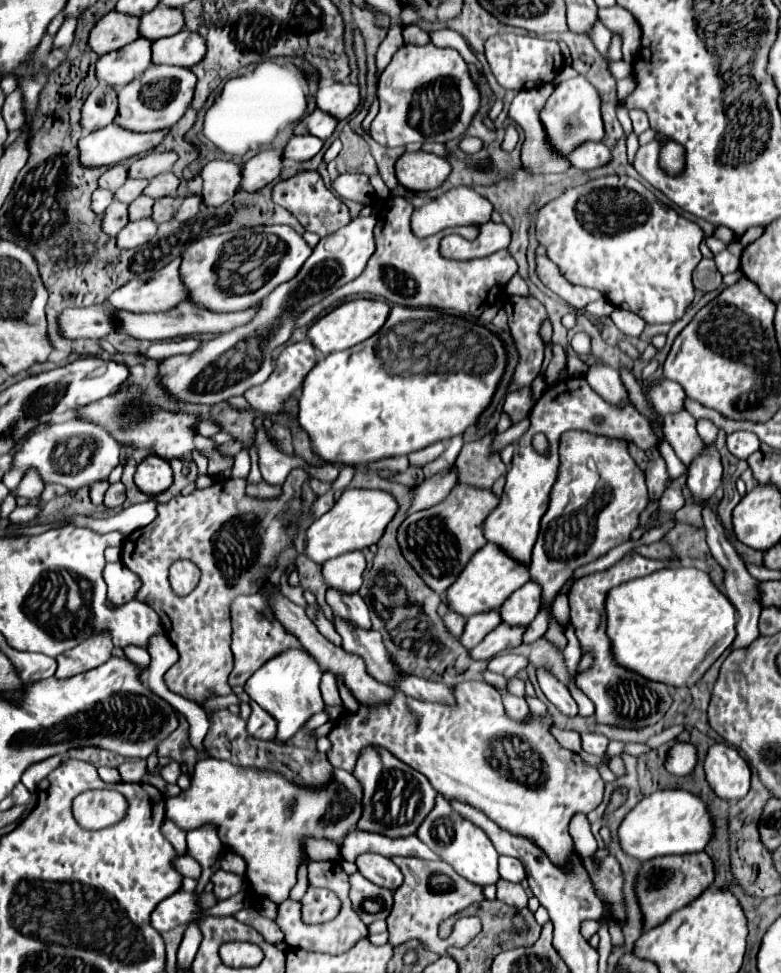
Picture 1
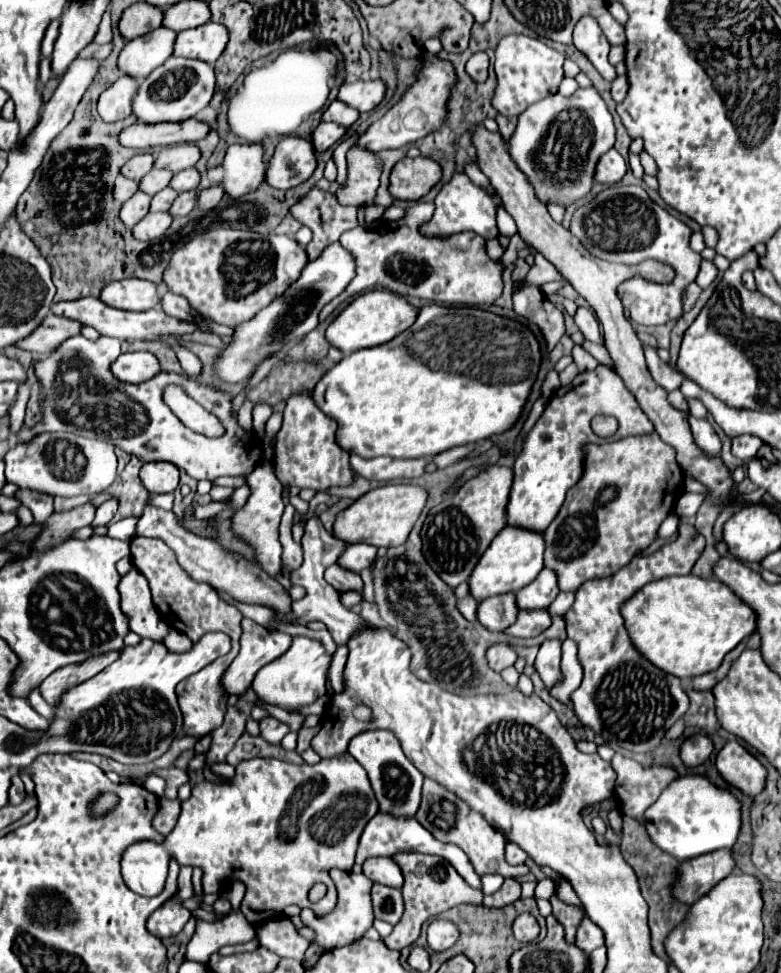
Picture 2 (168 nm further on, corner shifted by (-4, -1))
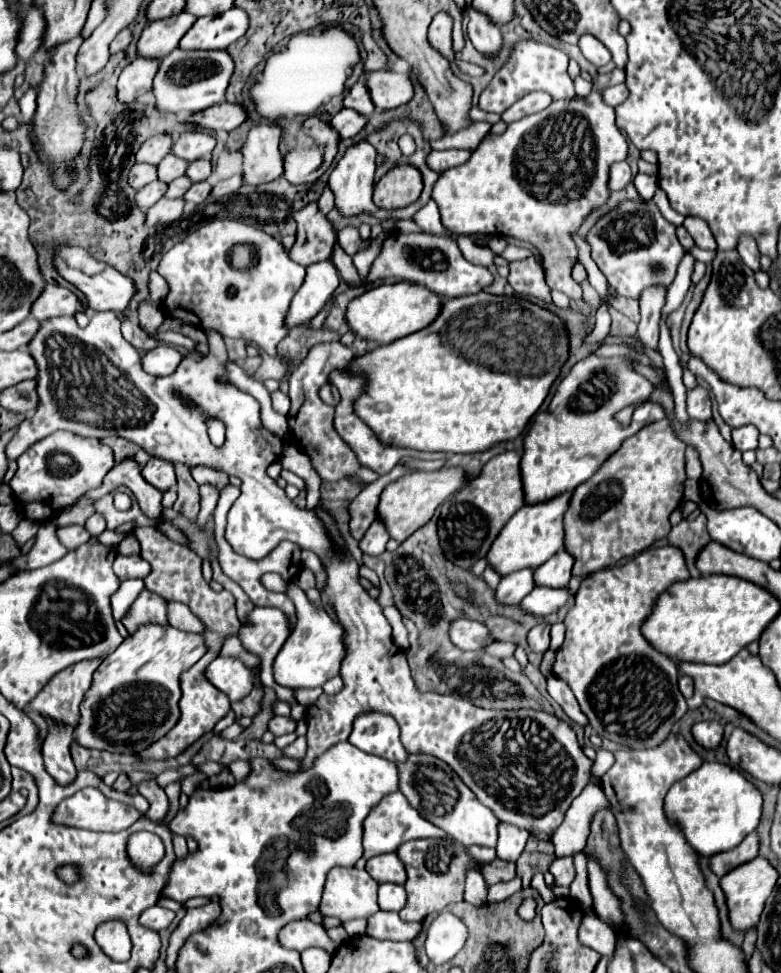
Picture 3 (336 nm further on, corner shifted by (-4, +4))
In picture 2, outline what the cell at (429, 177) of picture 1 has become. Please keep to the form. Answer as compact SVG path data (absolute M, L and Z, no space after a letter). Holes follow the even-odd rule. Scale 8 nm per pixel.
M402 158L390 176L390 192L398 200L418 200L442 180L442 166L432 158Z

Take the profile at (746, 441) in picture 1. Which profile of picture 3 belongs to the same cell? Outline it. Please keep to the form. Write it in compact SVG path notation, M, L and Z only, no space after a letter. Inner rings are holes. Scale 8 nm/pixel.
M744 425L740 429L732 429L732 441L738 451L748 451L758 447L758 429L752 425Z

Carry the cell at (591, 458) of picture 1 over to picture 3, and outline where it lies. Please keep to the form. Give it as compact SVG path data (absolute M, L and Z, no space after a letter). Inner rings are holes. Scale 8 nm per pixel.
M668 419L650 423L642 427L636 435L628 437L622 447L600 467L596 475L592 475L586 483L576 487L574 497L570 501L570 509L564 517L566 531L566 549L576 557L576 565L572 569L574 575L594 573L624 557L632 557L644 549L648 549L654 541L664 539L670 533L670 513L678 507L684 495L684 441L678 439L672 423Z

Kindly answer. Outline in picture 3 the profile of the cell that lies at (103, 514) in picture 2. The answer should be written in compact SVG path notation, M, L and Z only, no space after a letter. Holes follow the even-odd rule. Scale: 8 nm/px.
M94 513L92 517L88 517L88 521L84 523L84 527L86 527L86 531L88 531L92 537L98 537L98 535L106 529L106 521L104 521L102 515Z

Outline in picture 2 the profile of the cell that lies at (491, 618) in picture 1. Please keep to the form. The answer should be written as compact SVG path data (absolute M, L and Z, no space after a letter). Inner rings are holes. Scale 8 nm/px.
M514 594L504 596L492 596L478 604L478 622L484 628L490 628L490 632L502 632L510 624L516 622L518 608Z

